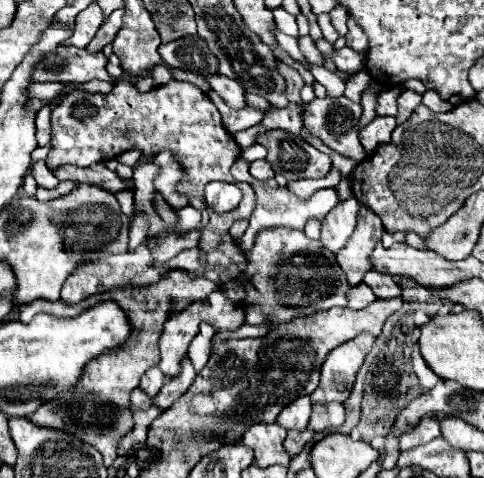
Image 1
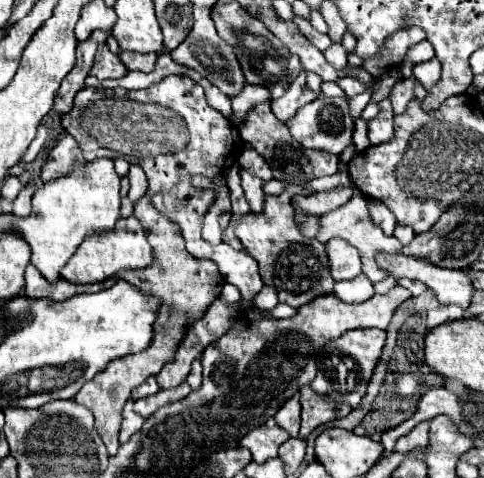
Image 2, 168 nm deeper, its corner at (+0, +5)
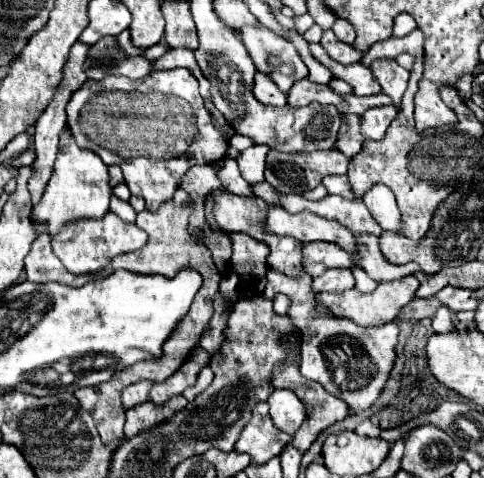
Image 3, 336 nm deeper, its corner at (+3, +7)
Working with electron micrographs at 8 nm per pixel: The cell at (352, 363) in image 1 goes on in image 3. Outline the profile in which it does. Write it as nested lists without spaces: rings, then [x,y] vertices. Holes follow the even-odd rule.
[[[269,269],[263,295],[273,299],[277,293],[283,293],[291,299],[287,315],[303,335],[301,375],[305,379],[321,383],[329,393],[341,397],[351,409],[365,411],[375,403],[389,379],[389,373],[397,359],[399,327],[397,323],[387,323],[381,327],[359,327],[353,321],[335,317],[329,309],[323,309],[323,305],[315,301],[317,293],[315,289],[311,289],[311,281],[313,277],[307,273],[303,273],[303,277],[285,277],[283,273],[275,273],[273,269]]]

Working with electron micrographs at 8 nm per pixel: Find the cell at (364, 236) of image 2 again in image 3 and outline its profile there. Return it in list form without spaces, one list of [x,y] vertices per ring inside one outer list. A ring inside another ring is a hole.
[[[271,205],[267,219],[265,219],[265,229],[267,229],[267,233],[289,235],[303,243],[307,243],[307,241],[337,243],[339,247],[347,249],[347,253],[351,253],[351,255],[355,253],[355,237],[347,227],[339,225],[337,221],[317,217],[309,211],[293,215],[281,207]]]

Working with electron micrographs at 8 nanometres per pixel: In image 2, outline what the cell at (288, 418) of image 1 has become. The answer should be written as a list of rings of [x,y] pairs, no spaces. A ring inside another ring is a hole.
[[[294,395],[292,399],[288,399],[280,411],[274,415],[276,423],[286,429],[290,433],[290,437],[298,437],[298,429],[300,429],[300,395]]]

